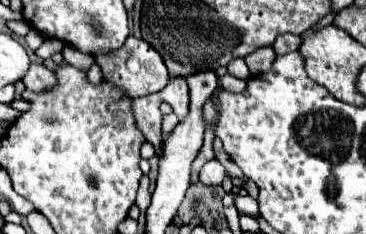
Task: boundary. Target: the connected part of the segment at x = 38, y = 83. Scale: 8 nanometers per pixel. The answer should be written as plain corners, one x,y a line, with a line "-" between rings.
31,64
29,72
23,78
23,84
31,92
47,92
49,88
55,88
57,80
49,68
45,68
41,64

